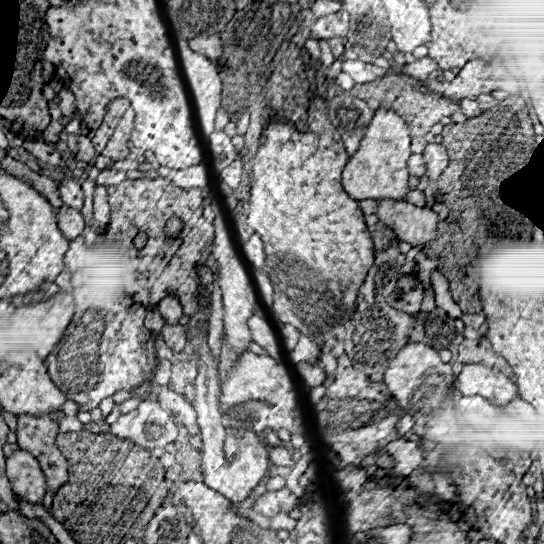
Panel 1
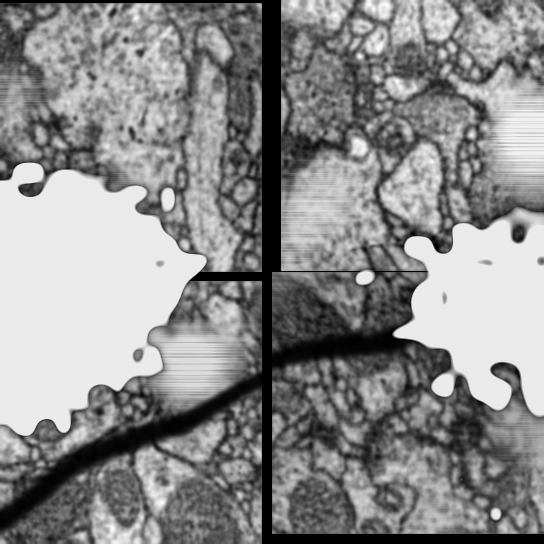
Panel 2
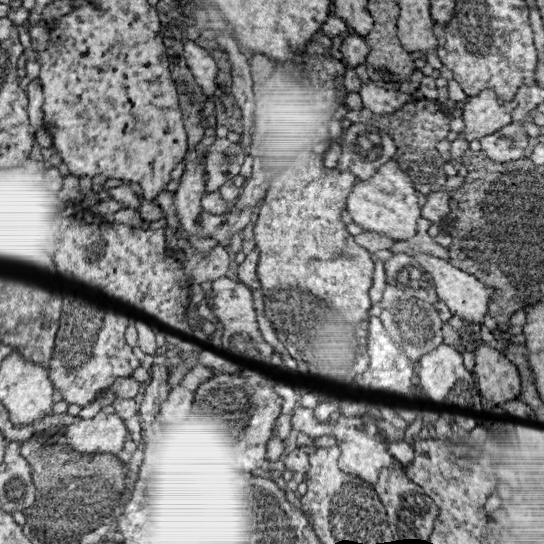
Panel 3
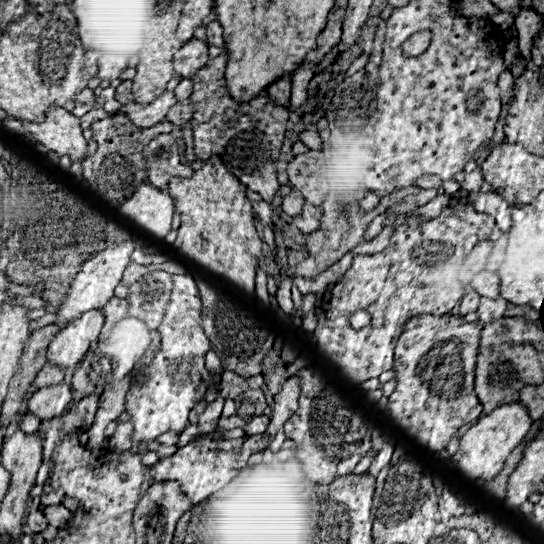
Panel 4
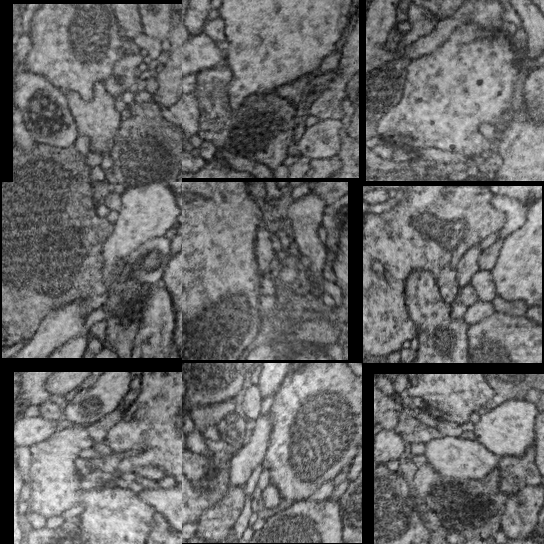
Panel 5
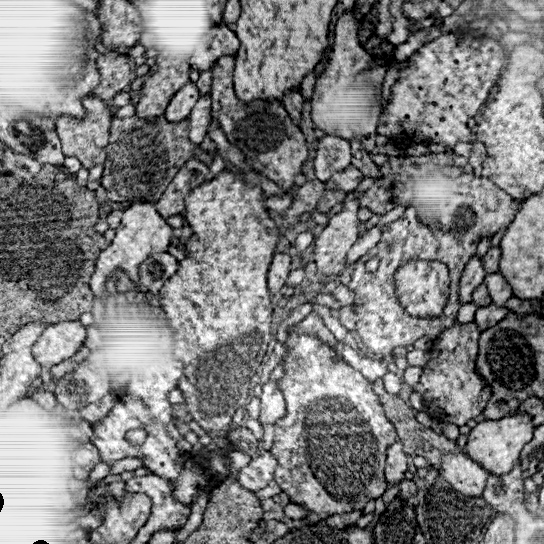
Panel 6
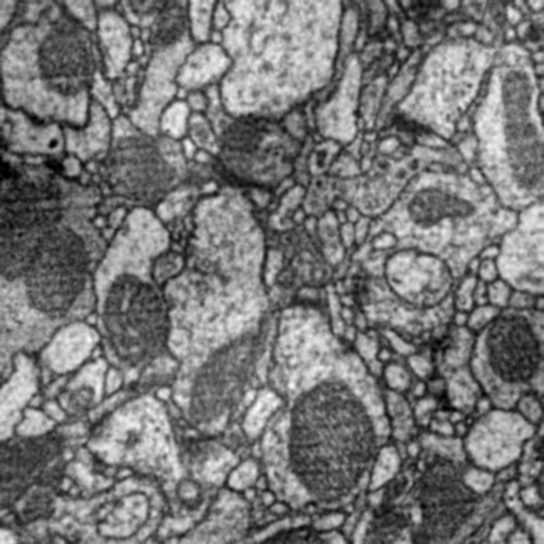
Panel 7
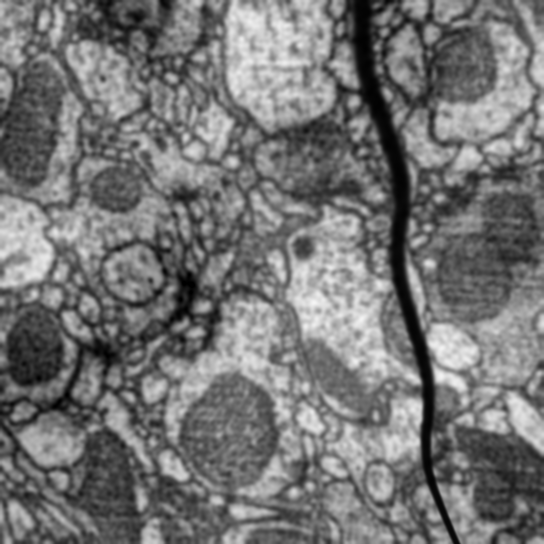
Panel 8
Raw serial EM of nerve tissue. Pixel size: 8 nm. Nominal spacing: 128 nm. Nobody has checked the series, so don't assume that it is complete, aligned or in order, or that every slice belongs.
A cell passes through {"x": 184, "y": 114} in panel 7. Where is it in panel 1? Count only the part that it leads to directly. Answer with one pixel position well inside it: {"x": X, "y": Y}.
{"x": 363, "y": 73}

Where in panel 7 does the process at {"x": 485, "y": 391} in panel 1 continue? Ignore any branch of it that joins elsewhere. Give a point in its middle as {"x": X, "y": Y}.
{"x": 71, "y": 349}

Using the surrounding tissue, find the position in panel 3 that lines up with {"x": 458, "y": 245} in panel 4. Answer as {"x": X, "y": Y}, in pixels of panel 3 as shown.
{"x": 68, "y": 255}

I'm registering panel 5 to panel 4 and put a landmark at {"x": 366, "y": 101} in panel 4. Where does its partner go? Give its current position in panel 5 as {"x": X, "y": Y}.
{"x": 392, "y": 83}

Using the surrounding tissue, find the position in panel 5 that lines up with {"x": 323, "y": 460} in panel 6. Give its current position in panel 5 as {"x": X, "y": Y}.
{"x": 300, "y": 449}

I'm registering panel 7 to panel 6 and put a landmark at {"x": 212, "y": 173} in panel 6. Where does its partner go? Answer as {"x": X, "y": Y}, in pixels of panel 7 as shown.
{"x": 210, "y": 178}

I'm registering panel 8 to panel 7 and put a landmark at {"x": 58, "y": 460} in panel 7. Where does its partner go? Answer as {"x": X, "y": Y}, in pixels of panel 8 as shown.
{"x": 473, "y": 456}

